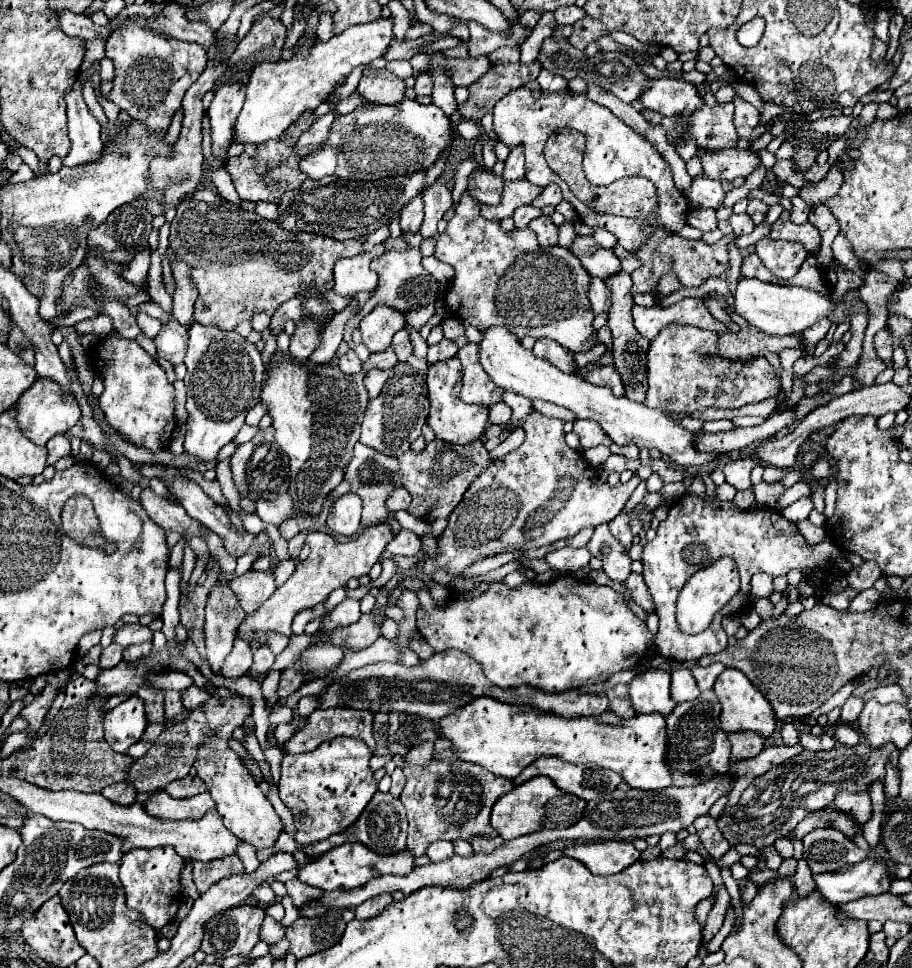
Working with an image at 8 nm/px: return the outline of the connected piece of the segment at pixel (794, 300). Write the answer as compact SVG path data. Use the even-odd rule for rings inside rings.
M740 279L738 287L728 301L728 309L744 317L750 325L758 327L760 331L768 335L800 335L806 327L812 327L820 317L830 317L832 323L842 323L848 321L850 315L846 311L846 305L840 303L834 307L830 297L824 297L816 291L808 291L802 287L788 287L788 285L774 285L774 283L764 283L758 279Z

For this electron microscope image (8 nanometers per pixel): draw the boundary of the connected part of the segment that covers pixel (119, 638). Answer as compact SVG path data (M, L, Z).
M122 625L118 627L116 635L114 635L114 643L128 647L134 643L142 643L142 641L152 641L152 631L144 625Z

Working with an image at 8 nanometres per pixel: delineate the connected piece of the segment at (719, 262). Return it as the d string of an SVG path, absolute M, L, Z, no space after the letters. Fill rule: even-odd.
M656 229L656 233L636 253L636 257L640 259L642 267L632 273L632 281L634 281L632 293L636 295L636 293L650 293L650 291L654 291L654 287L660 281L660 277L664 273L670 273L670 271L674 271L684 285L698 287L698 285L704 283L704 279L718 277L722 271L728 269L728 247L734 245L734 243L736 243L734 235L728 235L728 237L724 235L714 245L706 245L702 241L690 241L690 239L672 235L672 233L664 231L664 229Z

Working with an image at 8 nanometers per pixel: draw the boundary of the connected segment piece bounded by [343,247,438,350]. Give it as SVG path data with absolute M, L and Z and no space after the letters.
M410 247L408 251L394 251L394 249L386 251L382 257L378 257L376 261L372 261L372 269L378 273L380 283L378 283L376 291L372 293L372 297L366 301L366 305L346 324L343 340L348 343L351 349L355 350L355 347L357 347L352 341L353 331L376 305L388 305L388 307L392 307L396 311L408 313L408 311L432 305L436 301L438 281L422 267L420 259L422 259L422 253L418 249L414 249L414 247Z

